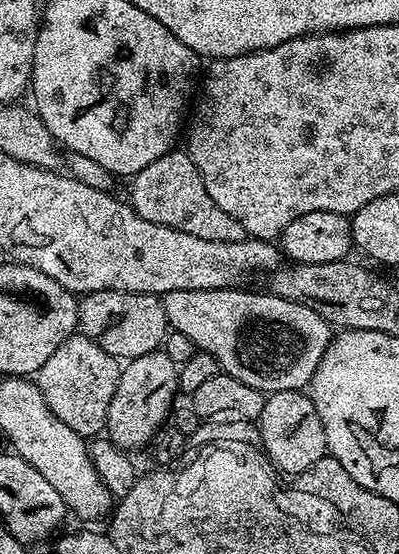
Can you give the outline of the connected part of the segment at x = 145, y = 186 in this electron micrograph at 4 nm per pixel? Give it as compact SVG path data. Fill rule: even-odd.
M172 151L161 155L161 159L153 159L149 167L130 178L131 208L141 215L141 219L149 219L149 223L161 223L165 227L173 227L177 231L185 231L189 235L197 235L206 241L224 241L233 243L244 240L245 234L241 223L233 219L233 215L225 215L209 191L205 191L205 183L193 163L193 159L183 151Z

